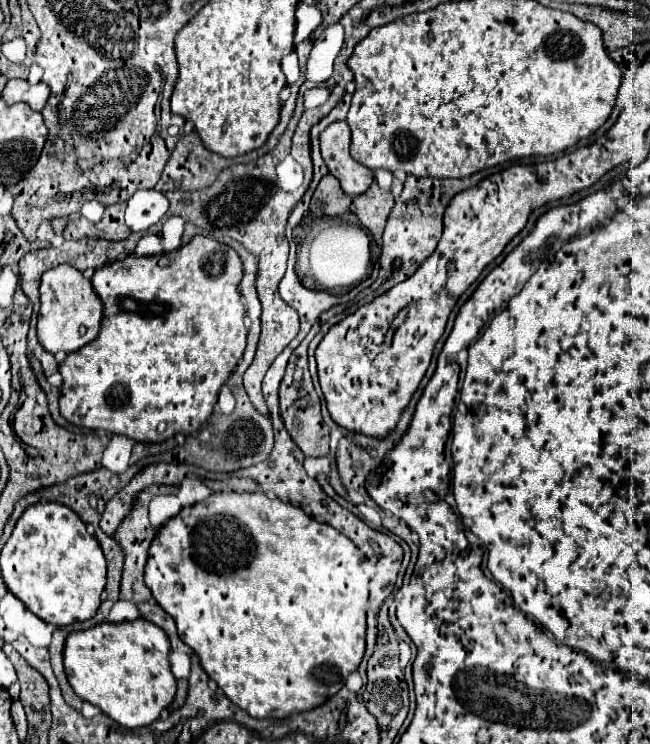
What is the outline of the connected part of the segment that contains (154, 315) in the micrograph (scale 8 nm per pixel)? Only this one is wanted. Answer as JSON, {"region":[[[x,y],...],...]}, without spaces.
{"region":[[[195,236],[187,246],[181,246],[175,252],[165,252],[159,256],[135,256],[129,254],[121,260],[115,260],[111,264],[101,266],[99,270],[95,270],[91,284],[95,288],[95,292],[99,294],[101,302],[103,302],[103,320],[101,320],[101,332],[99,336],[85,344],[83,348],[79,348],[77,352],[71,352],[63,362],[61,362],[61,376],[63,376],[63,386],[61,386],[61,400],[59,400],[59,408],[61,408],[61,416],[81,428],[101,428],[107,430],[111,434],[123,434],[133,438],[135,442],[163,442],[167,438],[173,438],[175,434],[191,434],[195,430],[199,430],[199,426],[211,416],[213,406],[217,402],[217,394],[221,384],[229,378],[229,374],[233,372],[233,368],[237,366],[239,358],[243,356],[245,350],[245,340],[247,340],[247,328],[243,324],[245,318],[245,308],[241,304],[241,296],[239,296],[239,282],[243,276],[243,268],[239,262],[237,252],[231,246],[219,244],[213,238],[207,236]]]}

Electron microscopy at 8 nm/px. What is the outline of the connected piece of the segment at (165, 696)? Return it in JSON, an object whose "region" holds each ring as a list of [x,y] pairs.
{"region":[[[143,618],[119,624],[103,622],[89,630],[71,632],[65,642],[65,674],[81,700],[97,706],[123,728],[141,728],[155,722],[161,710],[173,702],[177,690],[177,682],[169,666],[169,638],[159,626]]]}

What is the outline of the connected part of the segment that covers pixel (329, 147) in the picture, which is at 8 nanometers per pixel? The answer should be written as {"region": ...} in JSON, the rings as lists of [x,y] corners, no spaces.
{"region":[[[347,122],[329,124],[321,132],[319,142],[321,142],[323,160],[329,168],[329,172],[341,182],[343,192],[351,198],[363,194],[373,182],[373,172],[367,166],[363,166],[361,162],[351,158],[351,154],[349,154],[351,132],[349,132]]]}

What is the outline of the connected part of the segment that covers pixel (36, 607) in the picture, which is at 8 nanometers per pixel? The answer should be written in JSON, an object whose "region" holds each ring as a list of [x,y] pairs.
{"region":[[[37,502],[29,506],[15,524],[11,538],[1,550],[1,576],[5,586],[43,622],[53,626],[67,626],[95,616],[105,588],[105,556],[95,536],[85,530],[81,518],[67,506],[57,502]]]}

